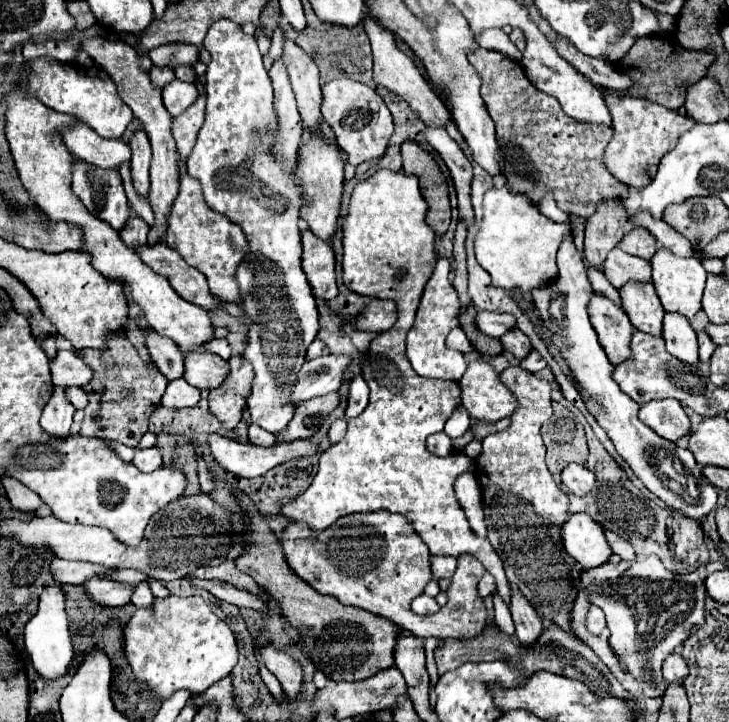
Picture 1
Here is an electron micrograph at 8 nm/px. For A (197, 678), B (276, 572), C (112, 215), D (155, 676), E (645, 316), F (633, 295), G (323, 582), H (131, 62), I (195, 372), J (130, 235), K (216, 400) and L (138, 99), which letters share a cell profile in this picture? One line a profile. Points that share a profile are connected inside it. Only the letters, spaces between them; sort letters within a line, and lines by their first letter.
A D
B
C
E F
G
H L
I
J
K

